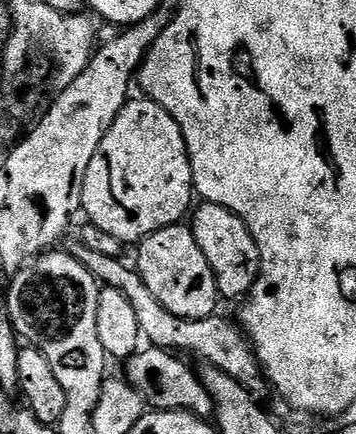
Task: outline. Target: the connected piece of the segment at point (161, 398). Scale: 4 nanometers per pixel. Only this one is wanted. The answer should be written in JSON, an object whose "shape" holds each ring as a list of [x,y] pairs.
{"shape":[[[144,346],[126,360],[125,378],[132,387],[143,394],[144,400],[156,411],[190,411],[193,415],[207,417],[215,411],[215,403],[205,389],[202,378],[182,363],[178,354],[162,347]]]}

